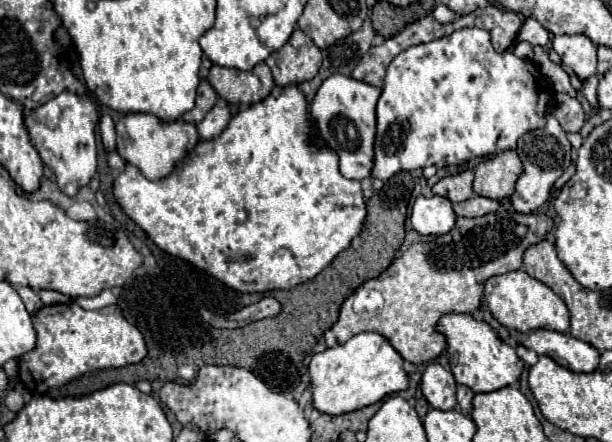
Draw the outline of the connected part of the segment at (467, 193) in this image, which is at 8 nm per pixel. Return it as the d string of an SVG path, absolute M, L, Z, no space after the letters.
M464 170L464 172L452 174L452 176L440 178L432 186L432 192L434 194L444 194L450 202L468 200L468 198L474 196L474 192L472 192L472 178L474 178L472 170Z

